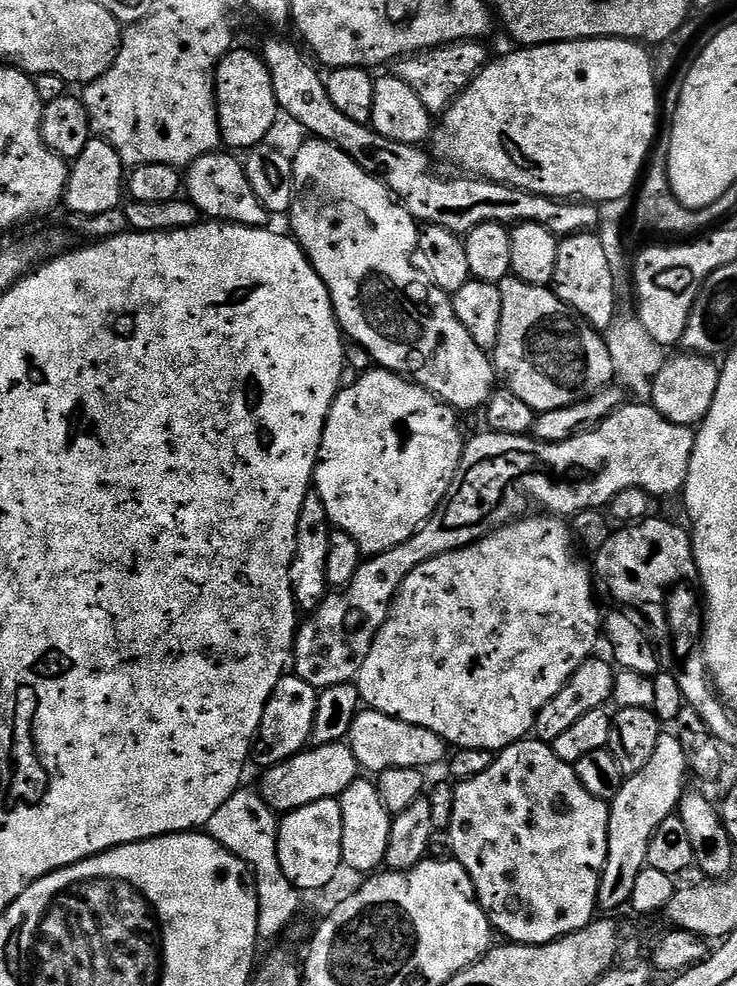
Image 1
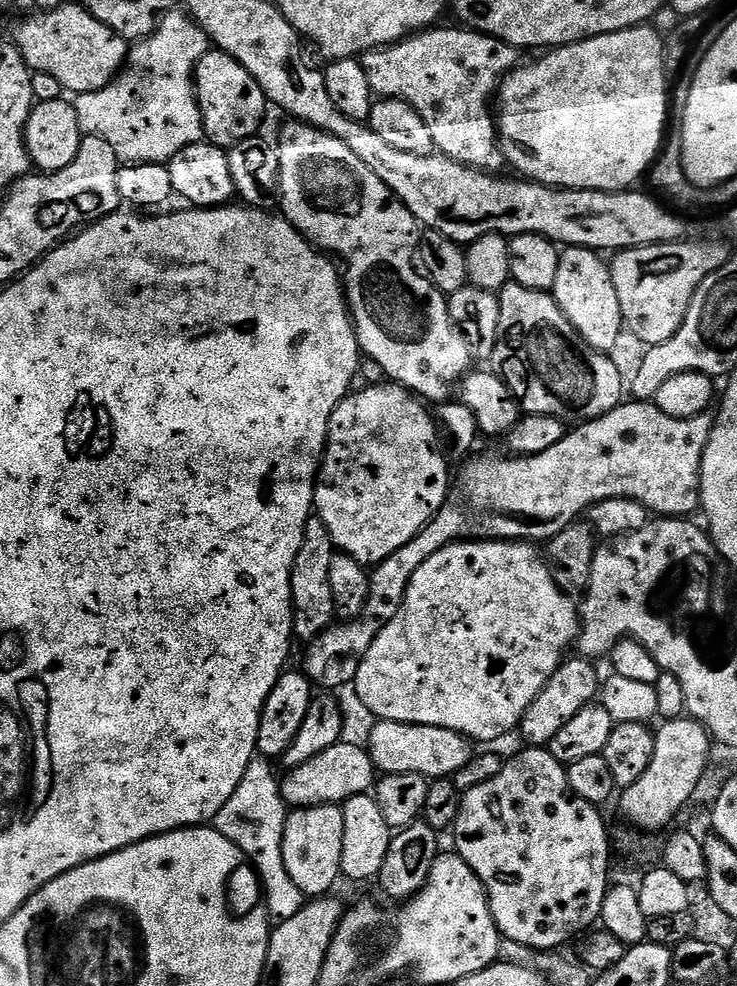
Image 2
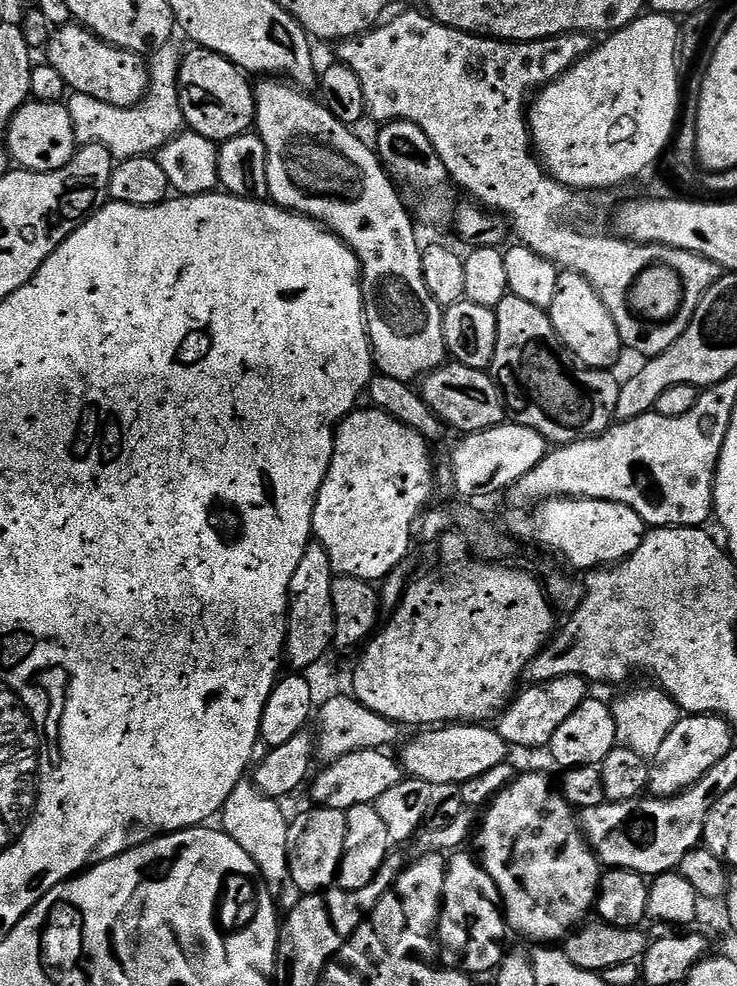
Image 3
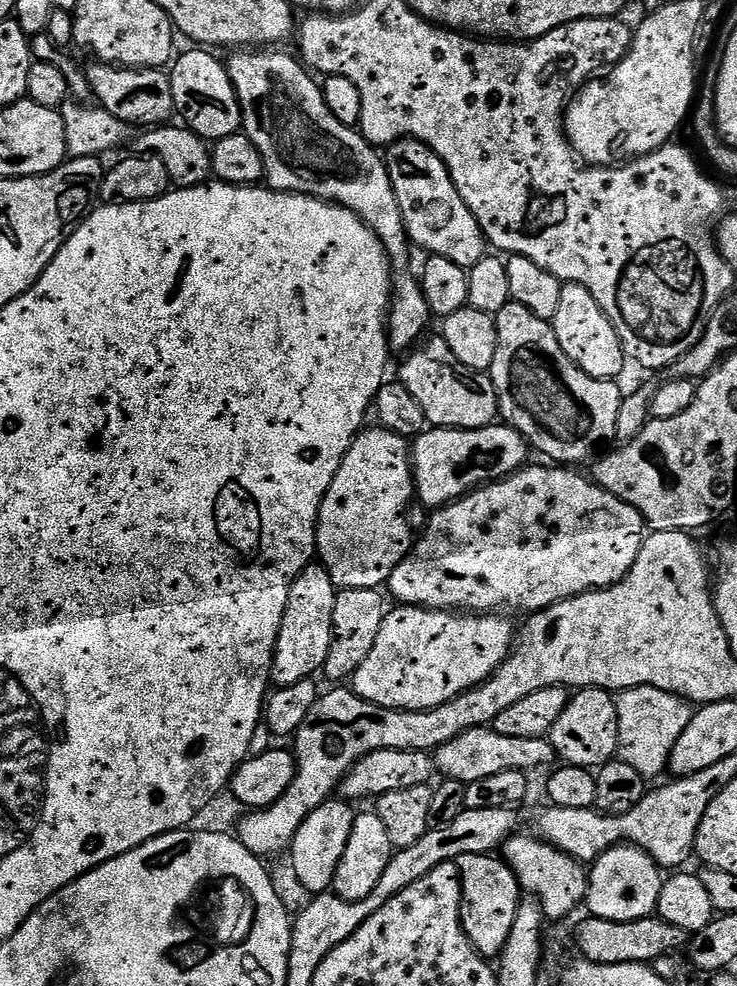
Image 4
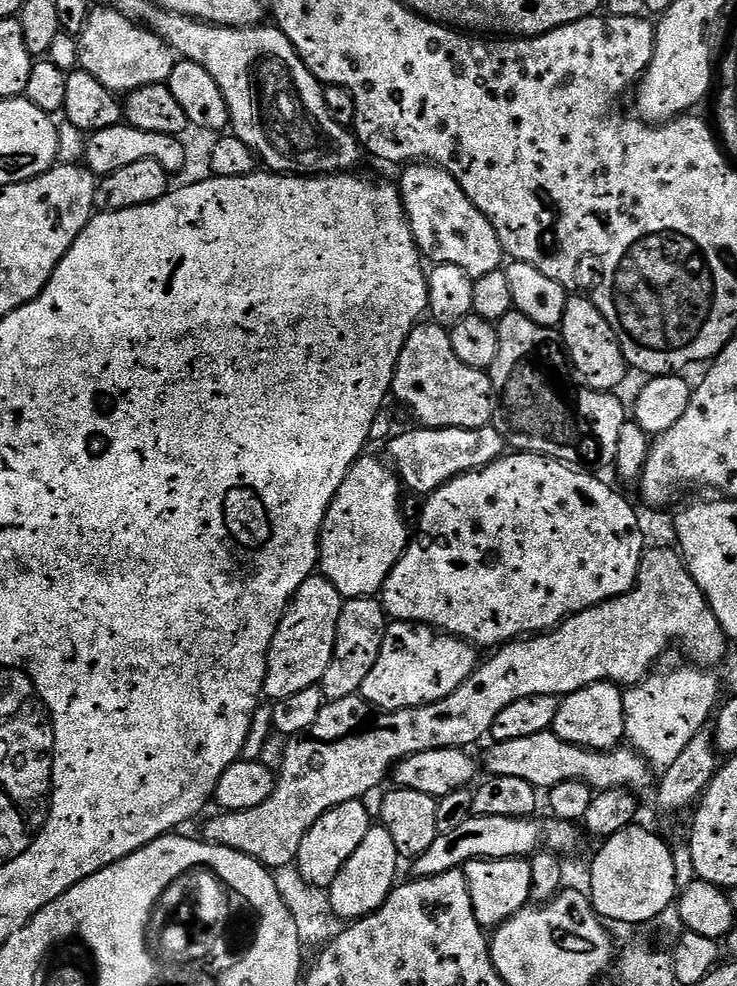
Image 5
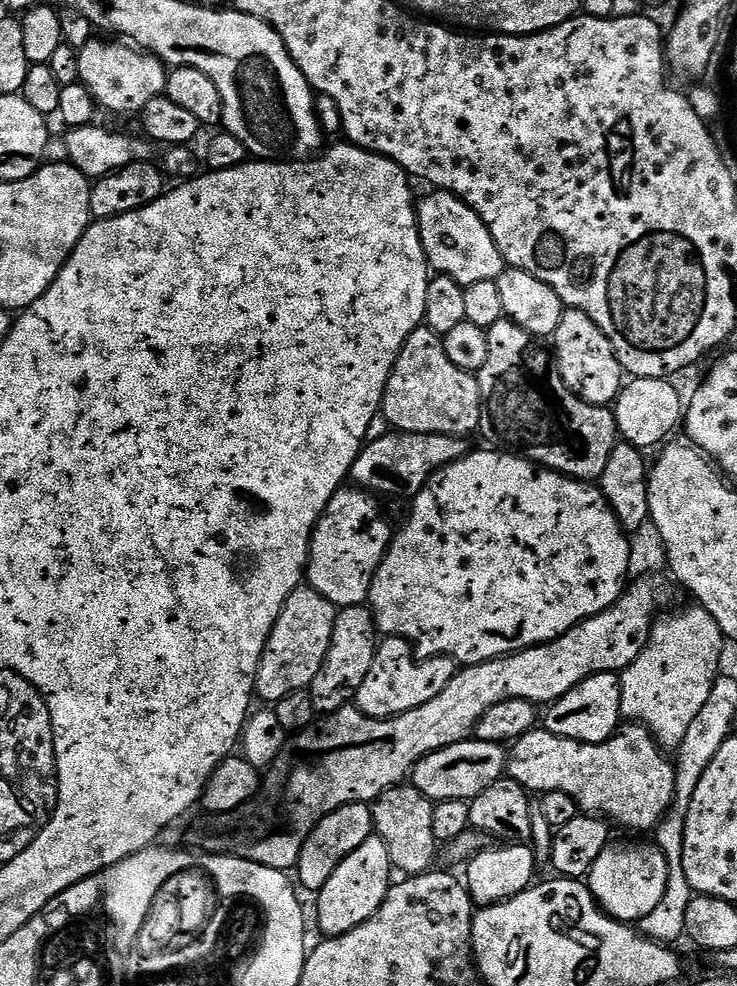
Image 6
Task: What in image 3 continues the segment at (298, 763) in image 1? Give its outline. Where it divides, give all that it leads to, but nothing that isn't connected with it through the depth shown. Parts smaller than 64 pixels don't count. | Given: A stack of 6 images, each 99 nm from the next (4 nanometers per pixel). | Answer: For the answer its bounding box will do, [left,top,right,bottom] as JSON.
[311,748,406,812]

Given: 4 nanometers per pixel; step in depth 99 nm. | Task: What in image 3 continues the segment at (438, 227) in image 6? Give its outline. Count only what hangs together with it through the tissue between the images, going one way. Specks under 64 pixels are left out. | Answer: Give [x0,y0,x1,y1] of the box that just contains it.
[374,120,453,224]

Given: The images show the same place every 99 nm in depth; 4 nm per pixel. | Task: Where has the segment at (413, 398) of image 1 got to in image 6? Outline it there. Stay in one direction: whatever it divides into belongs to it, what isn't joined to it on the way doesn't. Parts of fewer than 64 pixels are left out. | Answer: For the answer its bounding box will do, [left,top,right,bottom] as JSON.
[306,486,394,609]

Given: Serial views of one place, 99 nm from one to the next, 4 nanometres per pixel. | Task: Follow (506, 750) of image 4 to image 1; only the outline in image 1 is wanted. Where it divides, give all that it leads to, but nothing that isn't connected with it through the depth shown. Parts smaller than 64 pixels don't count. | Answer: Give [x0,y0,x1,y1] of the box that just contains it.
[346,710,446,774]

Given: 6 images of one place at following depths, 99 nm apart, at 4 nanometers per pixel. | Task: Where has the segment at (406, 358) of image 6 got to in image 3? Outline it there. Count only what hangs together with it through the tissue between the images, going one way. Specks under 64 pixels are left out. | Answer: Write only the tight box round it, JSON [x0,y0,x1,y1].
[418,362,505,434]

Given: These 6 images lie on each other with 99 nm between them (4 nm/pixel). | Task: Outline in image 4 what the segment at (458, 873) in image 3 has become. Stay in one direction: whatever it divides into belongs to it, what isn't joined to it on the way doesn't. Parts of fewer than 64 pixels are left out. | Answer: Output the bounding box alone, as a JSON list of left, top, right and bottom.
[458,854,522,957]

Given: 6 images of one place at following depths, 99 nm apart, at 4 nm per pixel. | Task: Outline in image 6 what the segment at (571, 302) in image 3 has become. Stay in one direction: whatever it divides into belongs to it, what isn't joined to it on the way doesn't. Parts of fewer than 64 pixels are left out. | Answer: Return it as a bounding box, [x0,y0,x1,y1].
[554,308,626,405]

